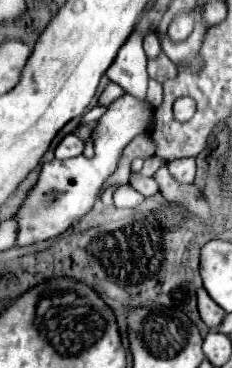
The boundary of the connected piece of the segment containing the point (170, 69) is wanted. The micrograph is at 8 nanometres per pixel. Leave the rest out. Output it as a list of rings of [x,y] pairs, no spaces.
[[[164,54],[162,58],[158,58],[158,60],[148,60],[148,76],[154,78],[156,82],[164,84],[166,80],[176,78],[176,74],[178,74],[178,70],[176,70],[176,66],[166,58],[166,54]]]

